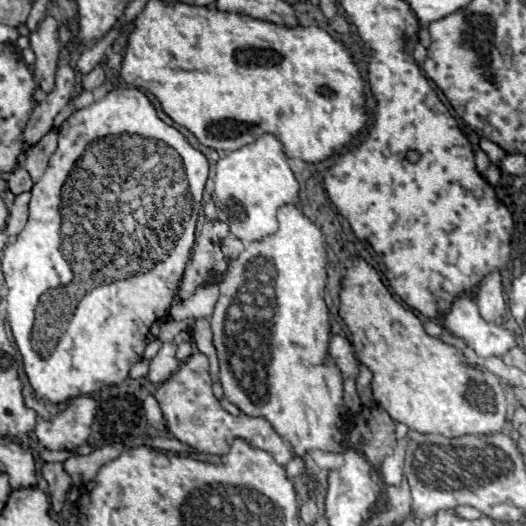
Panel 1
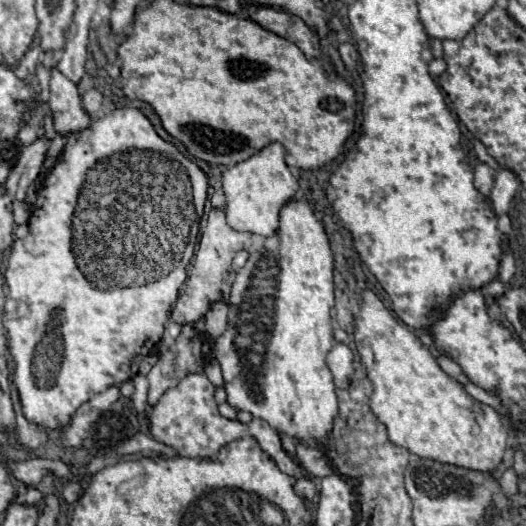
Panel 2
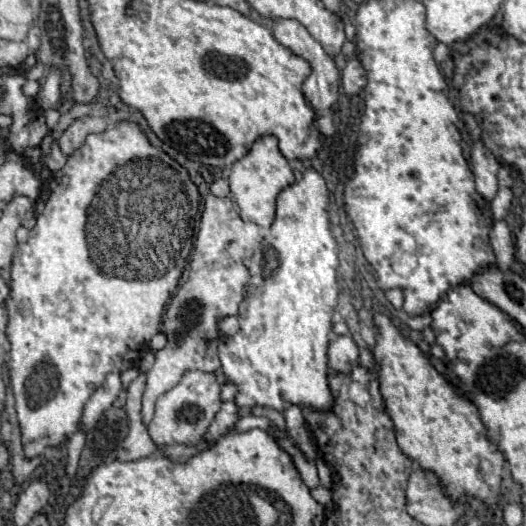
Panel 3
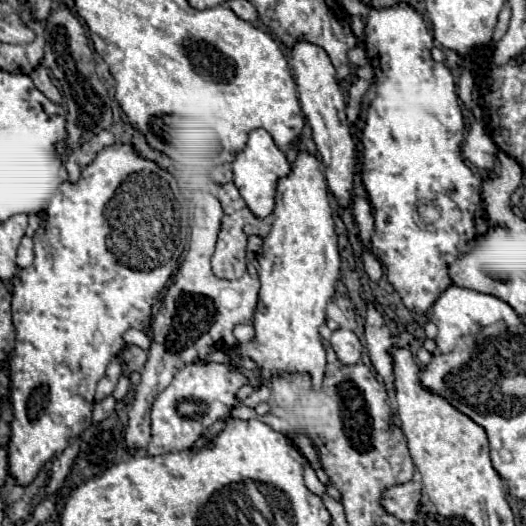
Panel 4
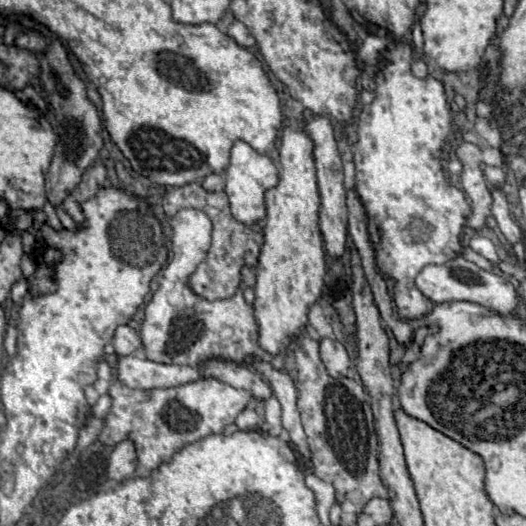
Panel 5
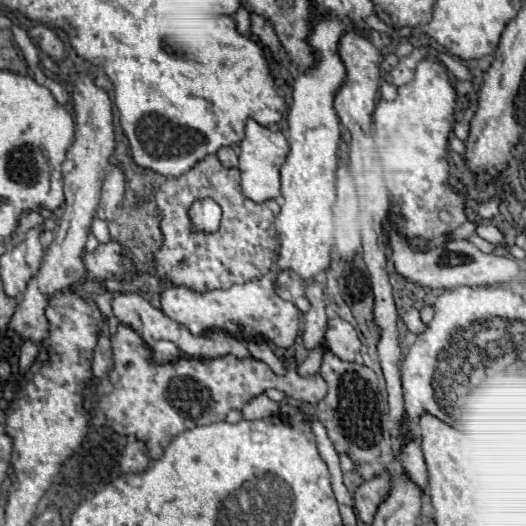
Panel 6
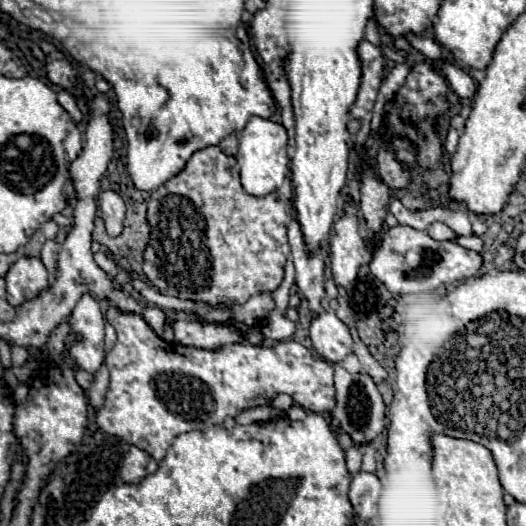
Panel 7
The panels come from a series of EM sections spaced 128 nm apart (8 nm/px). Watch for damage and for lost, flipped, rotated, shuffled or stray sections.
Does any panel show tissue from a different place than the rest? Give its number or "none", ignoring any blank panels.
none

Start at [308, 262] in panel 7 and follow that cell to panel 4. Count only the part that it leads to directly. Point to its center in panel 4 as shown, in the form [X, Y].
[351, 420]

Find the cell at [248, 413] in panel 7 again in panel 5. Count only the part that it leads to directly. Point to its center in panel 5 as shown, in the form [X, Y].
[247, 421]

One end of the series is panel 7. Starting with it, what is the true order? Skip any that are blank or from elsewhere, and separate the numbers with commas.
7, 6, 5, 4, 3, 2, 1

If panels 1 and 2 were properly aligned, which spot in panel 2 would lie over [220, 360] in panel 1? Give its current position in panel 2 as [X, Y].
[220, 372]

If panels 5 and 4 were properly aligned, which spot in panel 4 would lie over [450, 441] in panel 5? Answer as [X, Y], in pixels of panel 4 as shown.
[461, 426]

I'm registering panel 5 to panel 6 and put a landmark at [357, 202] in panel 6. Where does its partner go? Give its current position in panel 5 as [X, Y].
[346, 218]

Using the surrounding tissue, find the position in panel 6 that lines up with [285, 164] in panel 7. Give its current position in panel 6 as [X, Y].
[285, 164]

